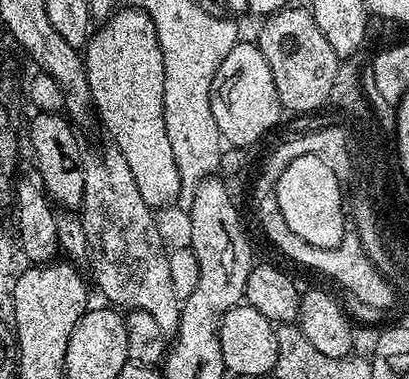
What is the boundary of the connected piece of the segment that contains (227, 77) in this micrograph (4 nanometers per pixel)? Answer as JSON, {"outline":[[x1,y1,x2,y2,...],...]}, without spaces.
{"outline":[[254,41,236,42,229,56,221,60,221,68,217,68,217,76,213,76,211,85,211,111,215,113,220,139,231,148,250,148,249,146,261,141,278,124,281,107,277,88,273,84,273,72,269,72,269,64,266,63,265,56,261,56,258,45]]}

